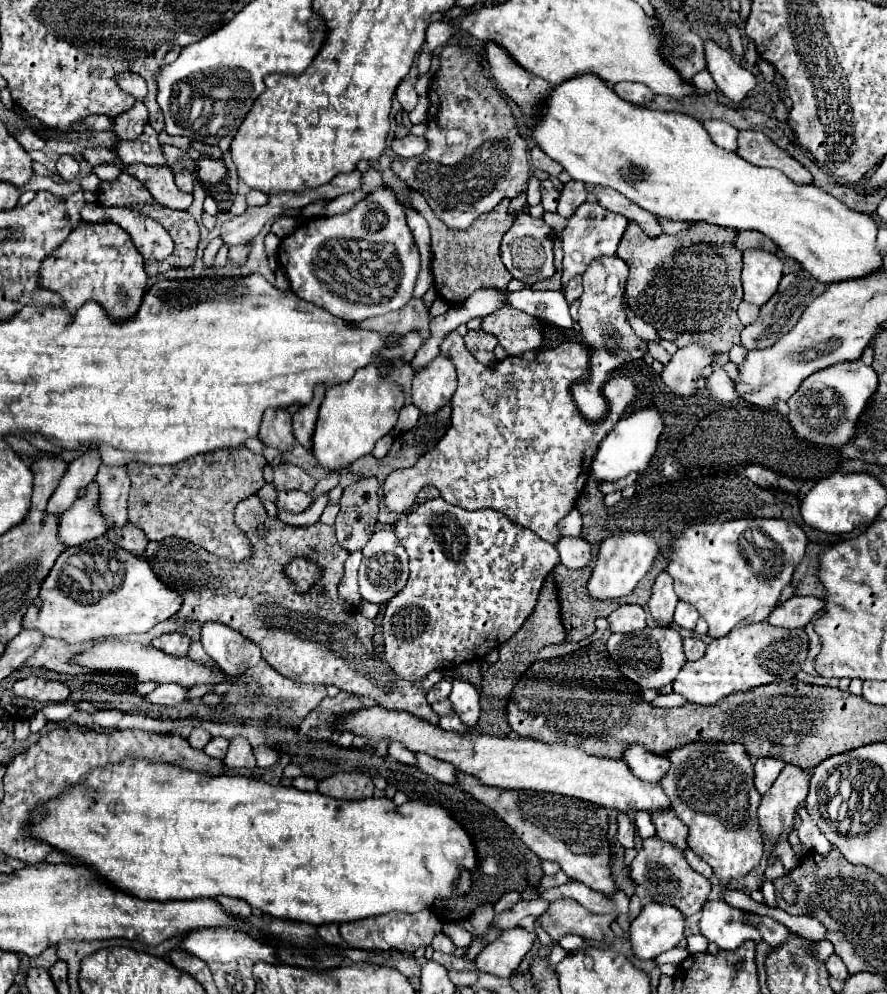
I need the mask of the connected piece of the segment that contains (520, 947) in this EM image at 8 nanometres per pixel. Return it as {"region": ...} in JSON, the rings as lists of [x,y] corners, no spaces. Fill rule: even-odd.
{"region":[[[523,928],[505,930],[495,942],[487,944],[483,952],[475,958],[475,968],[479,972],[493,974],[497,978],[509,978],[525,954],[531,950],[535,936]]]}

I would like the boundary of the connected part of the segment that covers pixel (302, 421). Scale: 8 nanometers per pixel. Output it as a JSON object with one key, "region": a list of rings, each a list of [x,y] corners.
{"region":[[[319,388],[315,392],[313,402],[303,406],[303,408],[299,408],[293,414],[293,434],[295,434],[297,442],[303,444],[307,450],[311,448],[311,434],[313,434],[313,428],[315,428],[315,422],[317,422],[317,410],[321,406],[323,394],[325,394],[325,388]]]}

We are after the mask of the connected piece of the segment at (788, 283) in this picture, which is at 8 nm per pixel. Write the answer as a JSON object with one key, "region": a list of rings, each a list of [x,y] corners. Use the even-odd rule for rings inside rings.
{"region":[[[797,270],[797,272],[787,272],[779,284],[779,290],[775,292],[775,296],[761,306],[761,314],[759,318],[745,326],[741,332],[741,344],[747,350],[755,350],[755,348],[767,348],[771,344],[775,344],[779,338],[783,338],[783,334],[787,334],[797,320],[801,318],[803,310],[819,296],[825,292],[825,284],[823,282],[815,282],[815,278],[811,278],[811,274],[807,274],[807,270]]]}

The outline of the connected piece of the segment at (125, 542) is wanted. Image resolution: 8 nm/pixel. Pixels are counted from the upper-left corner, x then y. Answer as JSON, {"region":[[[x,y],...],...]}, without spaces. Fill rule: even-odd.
{"region":[[[125,524],[121,530],[111,530],[107,536],[115,546],[119,546],[131,554],[143,554],[149,544],[143,530],[139,530],[133,524]]]}

